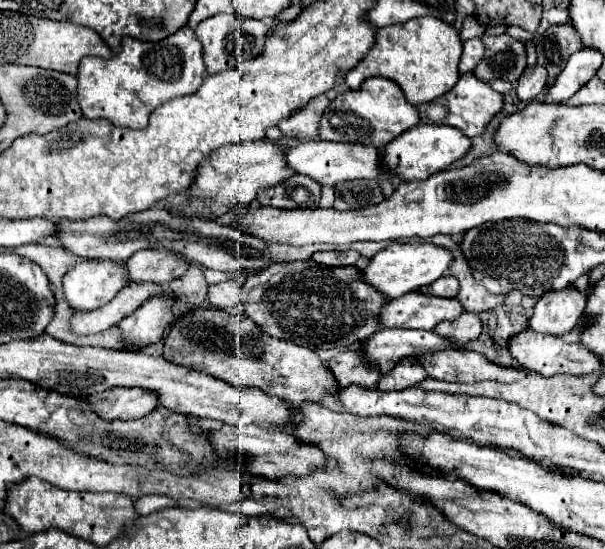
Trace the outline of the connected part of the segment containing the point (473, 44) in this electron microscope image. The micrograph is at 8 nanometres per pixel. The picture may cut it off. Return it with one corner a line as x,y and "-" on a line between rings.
480,37
468,39
464,43
464,53
462,53
462,61
460,61
460,75
474,71
474,67
480,63
482,57
484,57
484,43
480,41

